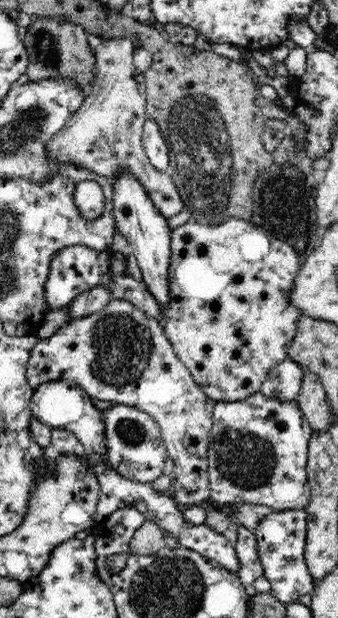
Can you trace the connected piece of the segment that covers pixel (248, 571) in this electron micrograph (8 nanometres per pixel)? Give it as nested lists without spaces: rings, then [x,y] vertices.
[[[238,525],[239,535],[234,543],[237,558],[236,577],[245,586],[248,598],[257,592],[254,580],[263,574],[264,569],[257,551],[255,531],[247,531],[244,526]]]

